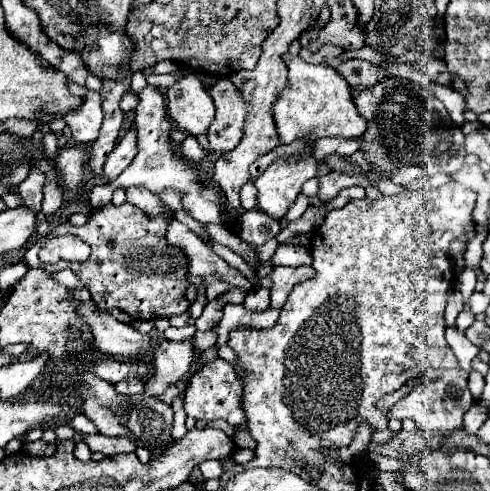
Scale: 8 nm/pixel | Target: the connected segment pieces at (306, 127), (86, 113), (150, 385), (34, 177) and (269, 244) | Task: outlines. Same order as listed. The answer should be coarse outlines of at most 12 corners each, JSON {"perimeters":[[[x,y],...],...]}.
{"perimeters":[[[282,56],[288,86],[272,106],[280,144],[362,136],[348,82]],[[76,86],[68,90],[84,98],[62,120],[72,130],[74,142],[98,138],[102,126],[100,94]],[[192,340],[160,342],[144,396],[162,400],[194,360]],[[33,163],[17,189],[23,204],[42,211],[45,175]],[[275,238],[257,246],[255,252],[260,262],[270,260],[278,243]]]}

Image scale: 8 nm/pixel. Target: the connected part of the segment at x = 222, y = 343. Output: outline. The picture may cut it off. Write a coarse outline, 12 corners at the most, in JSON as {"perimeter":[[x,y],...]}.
{"perimeter":[[226,304],[218,322],[218,356],[236,363],[226,351],[228,332],[234,328],[272,328],[280,310],[254,312],[244,304]]}

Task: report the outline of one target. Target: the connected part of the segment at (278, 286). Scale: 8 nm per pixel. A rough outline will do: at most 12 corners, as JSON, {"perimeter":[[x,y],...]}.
{"perimeter":[[276,266],[268,278],[270,306],[284,306],[310,266]]}

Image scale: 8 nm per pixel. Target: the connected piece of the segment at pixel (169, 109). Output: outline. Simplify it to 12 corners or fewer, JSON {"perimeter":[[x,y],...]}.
{"perimeter":[[196,74],[166,90],[166,116],[190,136],[208,132],[214,102]]}

